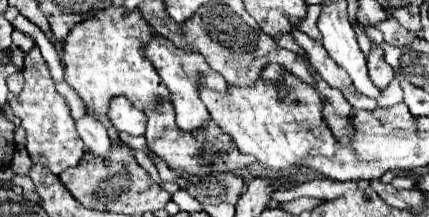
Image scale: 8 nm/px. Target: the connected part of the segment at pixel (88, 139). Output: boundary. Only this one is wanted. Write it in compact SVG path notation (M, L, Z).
M83 116L81 120L77 120L77 132L81 136L81 140L85 142L85 148L99 156L99 158L107 158L111 152L111 140L107 136L107 130L103 128L103 124L93 118L93 116Z

